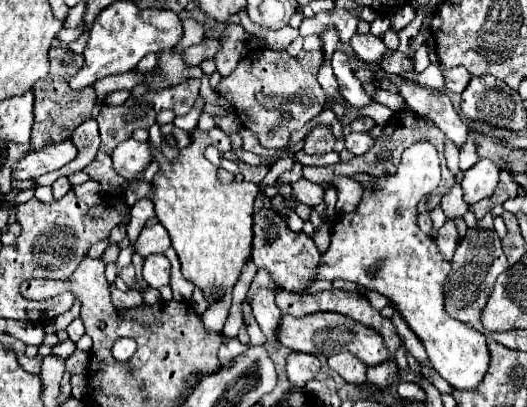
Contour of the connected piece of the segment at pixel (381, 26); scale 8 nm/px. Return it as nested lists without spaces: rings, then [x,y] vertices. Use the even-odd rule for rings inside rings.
[[[376,16],[376,20],[370,22],[370,34],[382,36],[386,30],[390,30],[390,18],[388,16]]]

